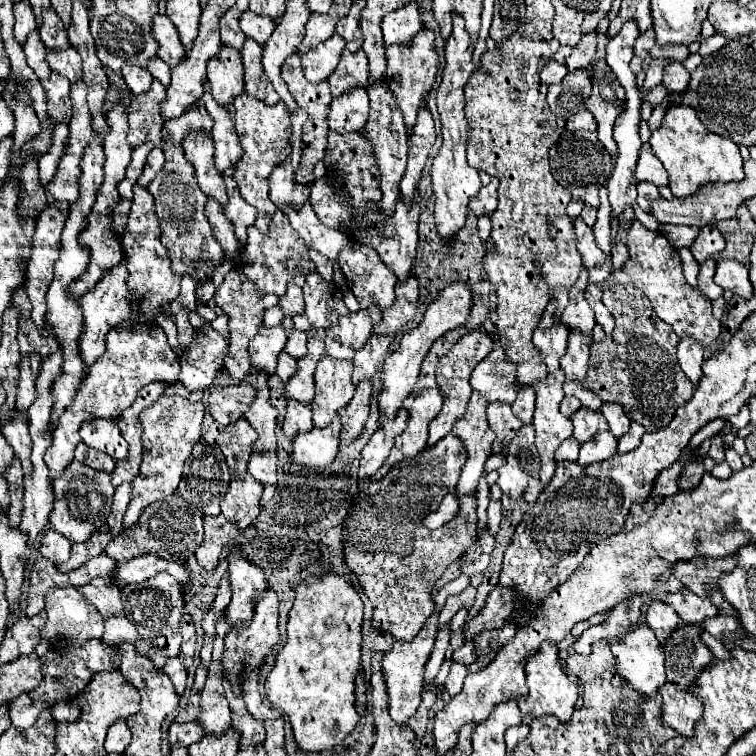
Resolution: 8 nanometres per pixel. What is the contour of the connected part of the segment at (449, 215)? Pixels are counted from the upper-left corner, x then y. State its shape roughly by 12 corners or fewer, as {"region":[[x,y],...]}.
{"region":[[461,15],[437,89],[443,145],[431,165],[435,225],[447,245],[481,189],[465,159],[463,87],[475,69]]}

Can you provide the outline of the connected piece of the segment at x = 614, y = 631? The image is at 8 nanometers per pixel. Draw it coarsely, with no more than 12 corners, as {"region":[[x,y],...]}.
{"region":[[641,597],[611,609],[575,643],[575,653],[589,655],[601,639],[621,637],[641,617]]}

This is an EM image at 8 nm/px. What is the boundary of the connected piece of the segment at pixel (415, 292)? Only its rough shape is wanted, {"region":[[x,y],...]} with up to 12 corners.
{"region":[[411,273],[395,285],[397,299],[383,311],[387,333],[397,333],[417,313],[419,285]]}

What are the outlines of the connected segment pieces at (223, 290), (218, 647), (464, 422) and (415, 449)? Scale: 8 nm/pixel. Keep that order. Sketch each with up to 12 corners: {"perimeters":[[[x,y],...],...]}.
{"perimeters":[[[241,271],[225,275],[215,305],[229,317],[227,373],[249,375],[249,341],[277,295],[259,293]],[[217,621],[213,661],[201,693],[199,723],[221,735],[231,725],[223,689],[223,647],[231,631]],[[473,391],[467,413],[453,425],[469,455],[457,485],[477,491],[493,453],[485,397]],[[423,389],[407,407],[407,429],[395,439],[405,457],[427,445],[431,419],[441,411],[439,389]]]}

